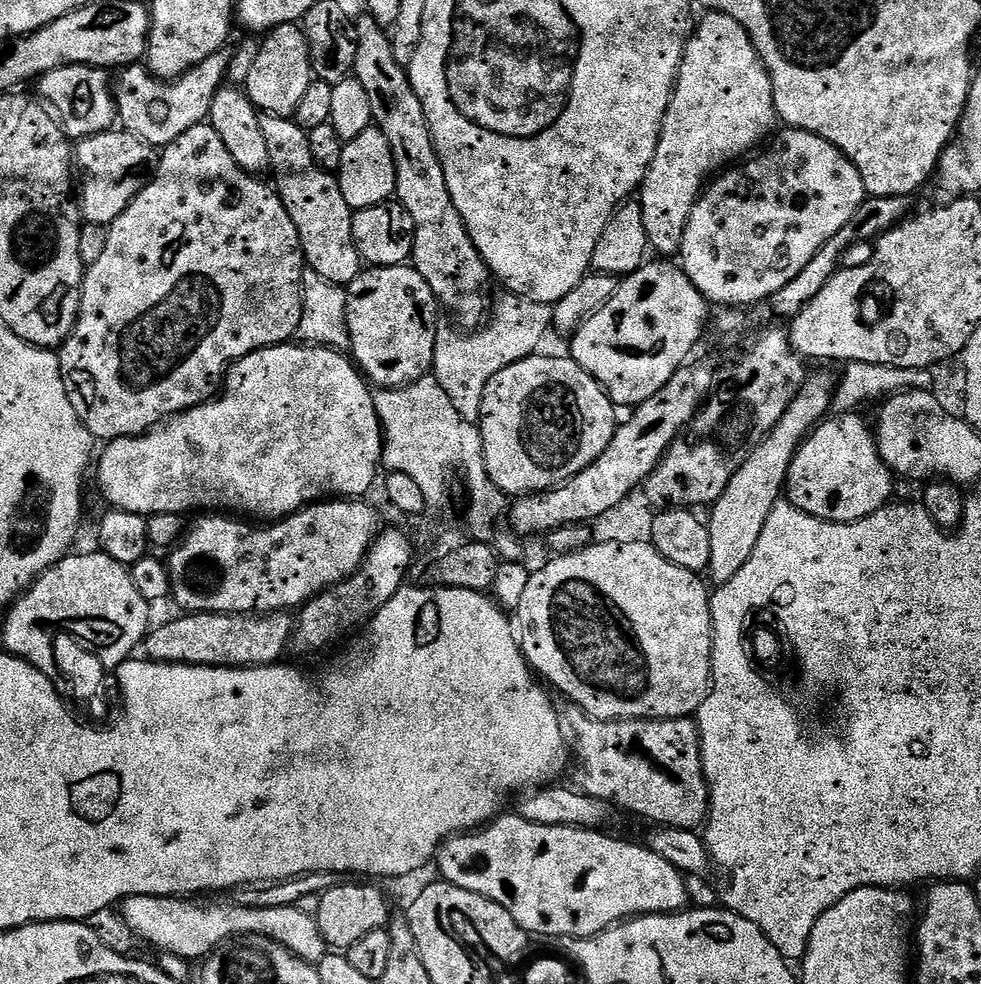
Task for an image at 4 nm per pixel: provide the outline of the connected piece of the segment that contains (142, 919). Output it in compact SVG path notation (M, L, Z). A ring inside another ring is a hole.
M127 896L122 901L122 915L135 939L149 940L161 953L189 962L203 961L214 948L237 936L265 936L293 952L308 964L319 965L326 945L314 916L302 914L296 907L247 908L229 904L199 904L196 898L179 896Z

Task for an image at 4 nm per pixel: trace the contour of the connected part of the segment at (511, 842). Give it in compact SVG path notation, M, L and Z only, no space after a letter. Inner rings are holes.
M501 814L491 821L487 826L479 830L463 833L459 836L450 836L440 846L438 853L438 864L440 860L439 874L445 881L462 890L473 891L474 894L484 896L485 901L497 904L505 912L514 918L516 928L519 931L533 932L536 938L548 938L544 936L568 936L572 940L586 940L589 936L596 936L600 932L605 932L625 920L631 920L637 916L654 916L657 914L667 914L678 912L689 907L688 881L685 873L680 872L666 858L658 858L643 843L631 844L628 840L615 840L612 836L603 836L605 833L600 830L590 828L567 828L566 826L542 826L538 822L526 822L526 818L515 814Z

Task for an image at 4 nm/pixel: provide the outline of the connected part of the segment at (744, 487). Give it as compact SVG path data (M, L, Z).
M813 371L798 390L794 402L778 418L778 426L760 443L746 458L746 462L730 478L726 490L711 505L712 517L707 517L710 534L710 562L707 575L712 576L711 583L719 586L730 582L746 562L750 562L750 554L754 554L754 546L758 546L758 537L762 534L762 526L766 526L766 518L770 518L770 510L782 498L788 482L788 471L800 445L808 439L816 425L829 415L833 391L838 384L837 377L828 372Z

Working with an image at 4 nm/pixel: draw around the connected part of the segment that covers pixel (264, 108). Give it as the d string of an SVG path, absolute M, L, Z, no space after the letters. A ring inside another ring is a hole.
M283 24L263 37L258 59L250 69L246 91L261 113L288 118L295 113L298 102L306 95L306 86L310 86L313 79L312 55L303 27Z

